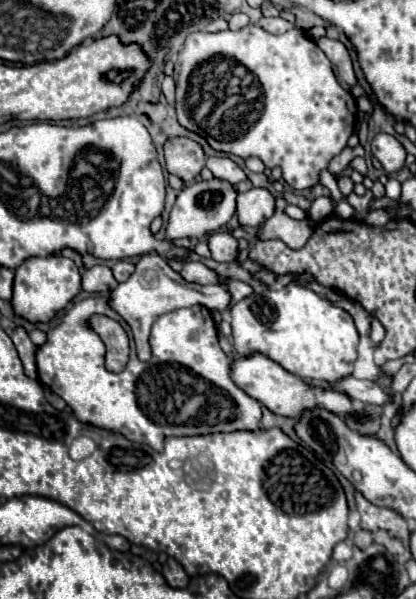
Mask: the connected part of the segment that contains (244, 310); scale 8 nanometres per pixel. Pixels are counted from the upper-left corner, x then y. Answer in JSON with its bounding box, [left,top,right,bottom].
[230,284,358,382]

